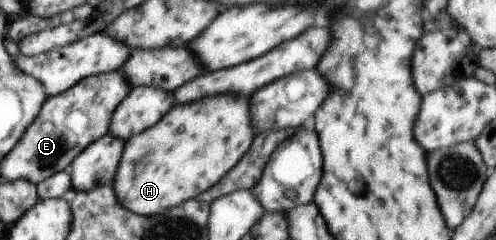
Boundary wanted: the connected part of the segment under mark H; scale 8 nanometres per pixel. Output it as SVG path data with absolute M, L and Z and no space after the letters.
M222 94L212 96L212 101L194 101L194 103L176 104L168 110L168 113L155 123L154 126L144 130L142 133L132 136L129 140L125 141L124 151L121 155L121 160L117 169L117 173L113 178L112 184L115 188L115 194L118 201L132 213L138 214L139 216L152 217L152 215L163 214L164 211L178 207L182 201L188 201L198 197L200 193L204 193L206 189L210 189L212 185L216 185L222 177L226 175L232 169L241 157L246 153L246 150L252 145L252 140L256 135L251 121L251 113L249 112L249 99L244 96L237 96L236 94Z

